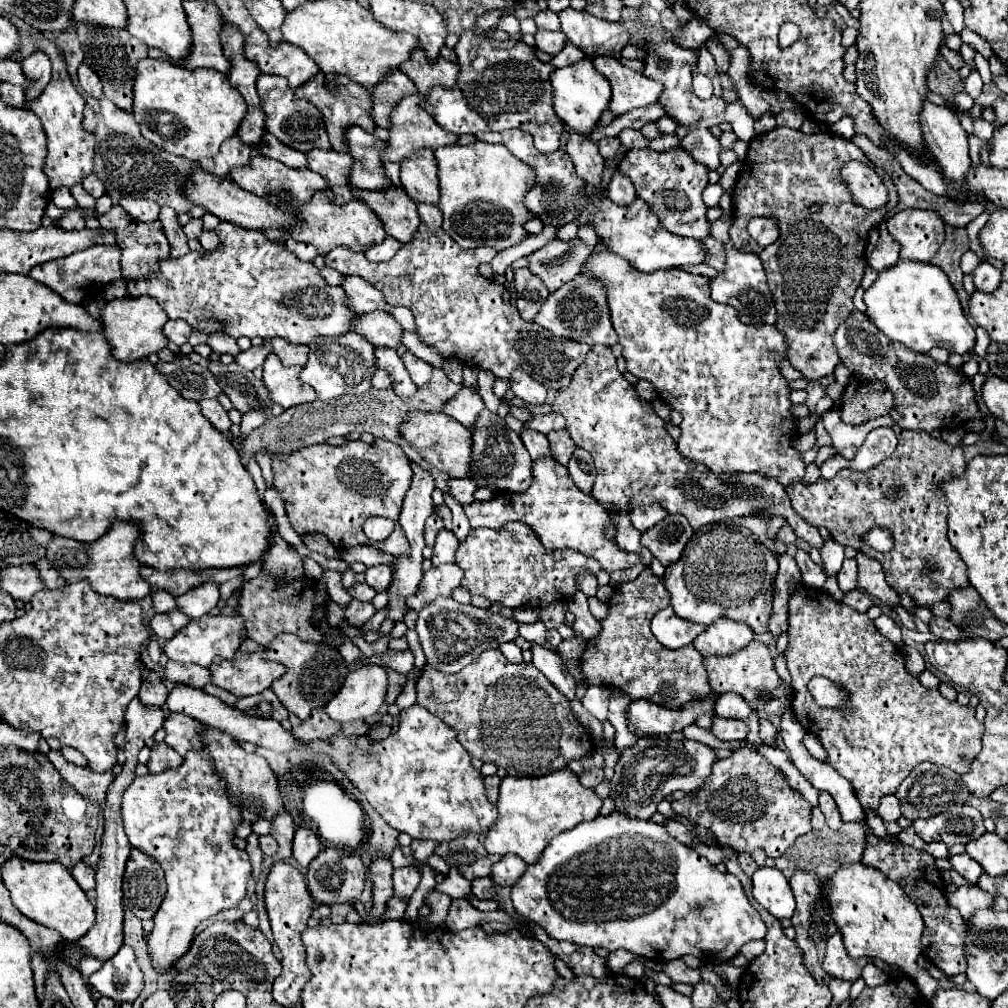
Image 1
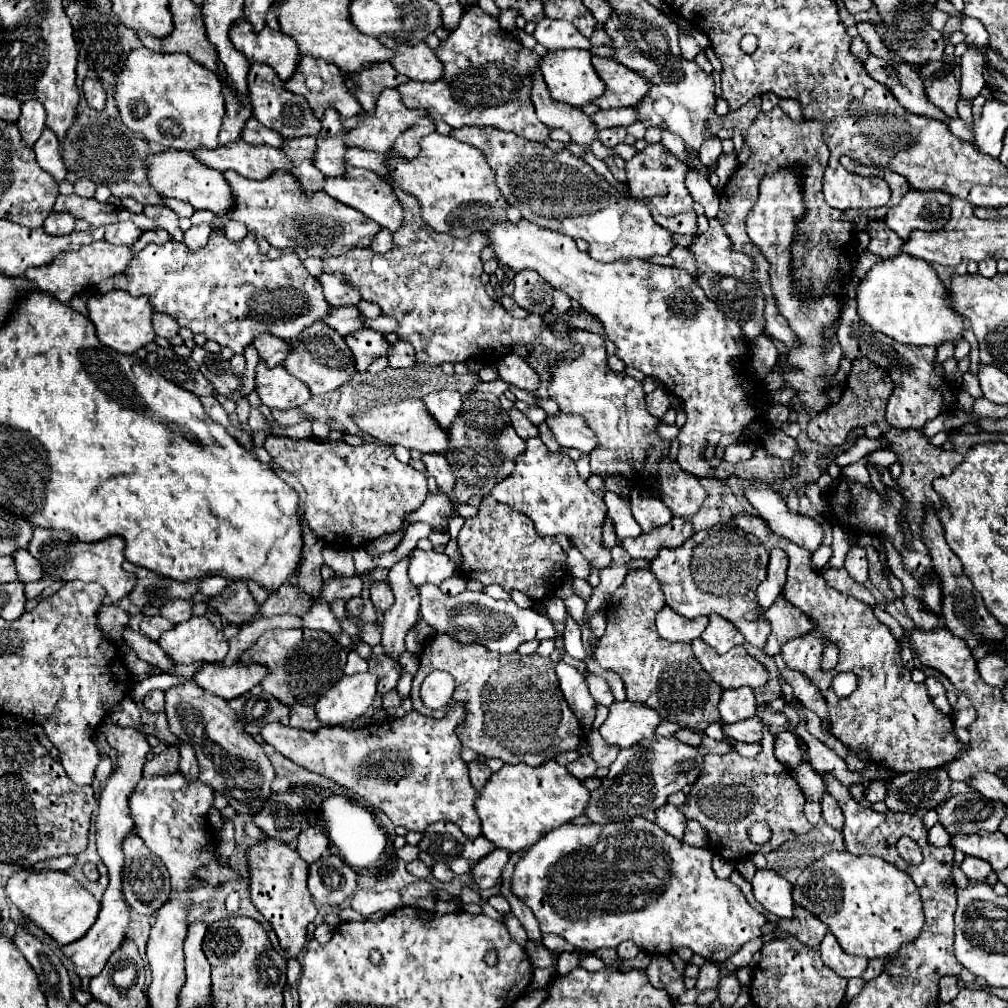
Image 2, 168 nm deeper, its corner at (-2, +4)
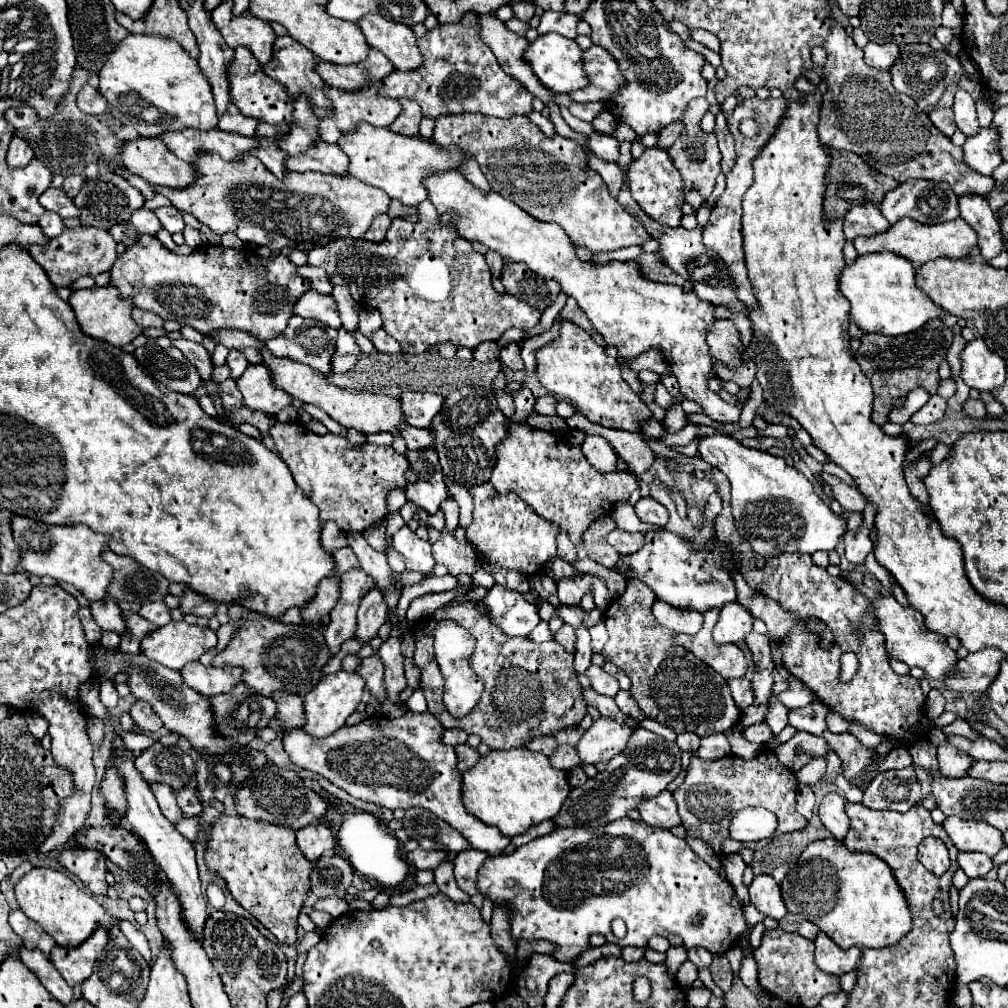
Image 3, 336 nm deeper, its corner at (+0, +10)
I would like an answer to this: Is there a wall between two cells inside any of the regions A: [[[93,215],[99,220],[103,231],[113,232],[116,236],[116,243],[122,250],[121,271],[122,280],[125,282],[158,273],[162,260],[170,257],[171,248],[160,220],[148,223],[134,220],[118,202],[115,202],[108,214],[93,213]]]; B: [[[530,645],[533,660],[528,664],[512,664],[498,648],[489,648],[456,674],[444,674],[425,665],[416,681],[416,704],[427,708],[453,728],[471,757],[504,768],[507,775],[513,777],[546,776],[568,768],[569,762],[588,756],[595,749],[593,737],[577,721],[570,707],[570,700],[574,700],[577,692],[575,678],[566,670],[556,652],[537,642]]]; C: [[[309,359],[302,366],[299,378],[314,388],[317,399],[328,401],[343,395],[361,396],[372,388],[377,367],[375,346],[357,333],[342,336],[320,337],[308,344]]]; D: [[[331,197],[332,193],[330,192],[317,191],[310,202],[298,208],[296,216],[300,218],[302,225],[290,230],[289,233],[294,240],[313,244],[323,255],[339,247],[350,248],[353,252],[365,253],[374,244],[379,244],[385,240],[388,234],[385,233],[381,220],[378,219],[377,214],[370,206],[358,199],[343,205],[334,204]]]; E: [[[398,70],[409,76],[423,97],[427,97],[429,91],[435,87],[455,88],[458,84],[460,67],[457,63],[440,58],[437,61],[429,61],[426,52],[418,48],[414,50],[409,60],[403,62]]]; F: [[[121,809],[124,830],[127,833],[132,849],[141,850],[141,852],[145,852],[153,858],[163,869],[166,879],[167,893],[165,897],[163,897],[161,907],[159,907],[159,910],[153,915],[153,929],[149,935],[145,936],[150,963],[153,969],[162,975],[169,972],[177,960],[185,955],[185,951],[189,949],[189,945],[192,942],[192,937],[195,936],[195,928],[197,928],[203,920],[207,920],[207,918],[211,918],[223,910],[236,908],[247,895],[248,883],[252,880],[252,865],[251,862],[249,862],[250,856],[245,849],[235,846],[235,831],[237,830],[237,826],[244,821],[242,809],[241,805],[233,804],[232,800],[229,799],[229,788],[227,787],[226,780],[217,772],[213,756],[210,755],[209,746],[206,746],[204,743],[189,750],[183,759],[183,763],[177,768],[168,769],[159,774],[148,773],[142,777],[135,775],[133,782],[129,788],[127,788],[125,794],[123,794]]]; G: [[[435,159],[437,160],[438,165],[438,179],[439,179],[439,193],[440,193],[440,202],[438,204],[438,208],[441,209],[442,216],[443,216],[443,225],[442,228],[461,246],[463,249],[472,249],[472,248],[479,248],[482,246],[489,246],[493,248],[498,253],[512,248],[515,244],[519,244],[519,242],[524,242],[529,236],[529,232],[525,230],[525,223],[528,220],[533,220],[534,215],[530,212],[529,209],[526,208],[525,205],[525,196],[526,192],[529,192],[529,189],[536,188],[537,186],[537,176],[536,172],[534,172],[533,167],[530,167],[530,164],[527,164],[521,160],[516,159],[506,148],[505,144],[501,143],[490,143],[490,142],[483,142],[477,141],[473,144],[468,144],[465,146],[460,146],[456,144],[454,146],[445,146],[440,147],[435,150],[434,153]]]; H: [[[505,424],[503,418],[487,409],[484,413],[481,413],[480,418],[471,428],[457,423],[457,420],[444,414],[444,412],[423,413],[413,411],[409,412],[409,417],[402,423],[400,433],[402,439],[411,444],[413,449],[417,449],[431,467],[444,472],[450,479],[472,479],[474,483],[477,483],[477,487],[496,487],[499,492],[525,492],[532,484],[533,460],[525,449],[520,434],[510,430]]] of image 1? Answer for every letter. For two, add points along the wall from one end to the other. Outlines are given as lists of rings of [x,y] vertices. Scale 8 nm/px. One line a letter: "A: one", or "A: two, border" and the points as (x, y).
A: one
B: two, border (531, 663), (550, 681), (569, 700)
C: one
D: one
E: one
F: one
G: one
H: two, border (471, 428), (471, 453), (470, 478)

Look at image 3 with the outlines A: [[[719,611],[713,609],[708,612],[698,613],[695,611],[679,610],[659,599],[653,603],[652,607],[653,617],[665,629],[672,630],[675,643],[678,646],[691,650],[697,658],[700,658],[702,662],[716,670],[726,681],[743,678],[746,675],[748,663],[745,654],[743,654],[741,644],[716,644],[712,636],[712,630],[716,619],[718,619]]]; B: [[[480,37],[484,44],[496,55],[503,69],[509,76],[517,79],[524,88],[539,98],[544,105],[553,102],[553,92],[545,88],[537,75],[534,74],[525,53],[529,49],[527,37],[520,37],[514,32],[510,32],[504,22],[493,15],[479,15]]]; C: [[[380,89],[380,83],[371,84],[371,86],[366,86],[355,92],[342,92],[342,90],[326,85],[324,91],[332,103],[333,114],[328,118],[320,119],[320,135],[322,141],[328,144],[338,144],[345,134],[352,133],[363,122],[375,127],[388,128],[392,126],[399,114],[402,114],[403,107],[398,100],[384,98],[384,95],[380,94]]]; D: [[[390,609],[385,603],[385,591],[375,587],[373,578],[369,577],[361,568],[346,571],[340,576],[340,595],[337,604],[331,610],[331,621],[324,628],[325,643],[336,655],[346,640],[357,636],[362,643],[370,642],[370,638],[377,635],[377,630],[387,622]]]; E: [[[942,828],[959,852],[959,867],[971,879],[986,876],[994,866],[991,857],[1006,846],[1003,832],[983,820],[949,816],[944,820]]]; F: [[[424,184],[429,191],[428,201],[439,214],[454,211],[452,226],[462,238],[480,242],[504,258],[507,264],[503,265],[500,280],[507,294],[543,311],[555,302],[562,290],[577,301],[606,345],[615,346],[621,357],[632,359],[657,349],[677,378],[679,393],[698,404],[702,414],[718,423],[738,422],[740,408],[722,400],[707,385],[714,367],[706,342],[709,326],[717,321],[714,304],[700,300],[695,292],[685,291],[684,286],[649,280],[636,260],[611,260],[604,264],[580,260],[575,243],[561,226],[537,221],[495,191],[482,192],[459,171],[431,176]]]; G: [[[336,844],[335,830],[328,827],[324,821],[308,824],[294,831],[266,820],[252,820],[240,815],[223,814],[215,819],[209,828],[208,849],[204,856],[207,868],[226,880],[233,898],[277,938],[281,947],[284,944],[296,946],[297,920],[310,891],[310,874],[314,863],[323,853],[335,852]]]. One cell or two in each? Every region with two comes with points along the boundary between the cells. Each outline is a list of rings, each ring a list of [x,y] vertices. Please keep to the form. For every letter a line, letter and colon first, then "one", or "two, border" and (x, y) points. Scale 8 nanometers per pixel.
A: two, border (703, 613), (702, 625), (695, 633), (674, 633)
B: one
C: one
D: two, border (374, 585), (360, 600), (358, 605), (355, 634)
E: two, border (959, 852), (977, 851), (986, 853), (990, 857)
F: two, border (506, 261), (526, 264), (539, 276), (554, 280), (562, 289)
G: two, border (296, 831), (295, 842), (298, 849), (313, 863)

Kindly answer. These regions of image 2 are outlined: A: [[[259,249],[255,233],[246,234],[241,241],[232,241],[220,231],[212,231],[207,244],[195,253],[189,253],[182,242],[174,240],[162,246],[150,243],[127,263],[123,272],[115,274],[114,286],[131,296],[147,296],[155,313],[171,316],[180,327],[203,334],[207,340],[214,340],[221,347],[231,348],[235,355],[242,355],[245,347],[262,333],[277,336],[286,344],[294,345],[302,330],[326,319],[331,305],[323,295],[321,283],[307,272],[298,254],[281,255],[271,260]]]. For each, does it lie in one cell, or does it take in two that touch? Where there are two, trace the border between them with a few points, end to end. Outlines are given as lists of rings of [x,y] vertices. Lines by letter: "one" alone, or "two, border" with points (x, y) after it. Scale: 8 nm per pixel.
A: one

